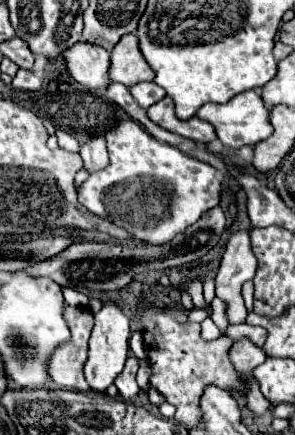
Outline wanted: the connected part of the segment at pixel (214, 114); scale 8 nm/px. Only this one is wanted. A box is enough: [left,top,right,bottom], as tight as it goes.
[198,90,274,148]

